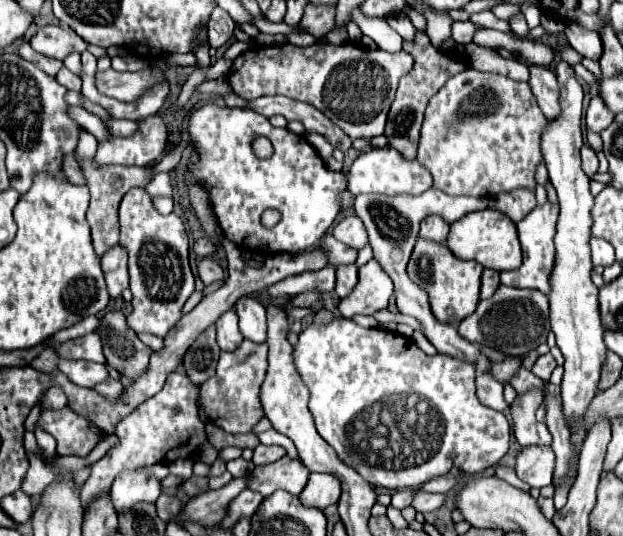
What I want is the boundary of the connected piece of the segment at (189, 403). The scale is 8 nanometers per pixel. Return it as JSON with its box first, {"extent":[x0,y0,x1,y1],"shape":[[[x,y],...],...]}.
{"extent":[81,372,207,510],"shape":[[[173,372],[171,378],[167,378],[167,384],[161,392],[157,392],[153,398],[139,404],[129,416],[125,416],[123,422],[117,424],[117,438],[119,444],[111,448],[99,462],[91,466],[91,476],[81,488],[81,508],[87,510],[89,504],[93,504],[99,496],[107,494],[113,480],[123,470],[135,470],[139,466],[151,466],[151,464],[171,464],[179,458],[191,456],[191,432],[193,432],[193,452],[207,440],[205,436],[205,424],[199,418],[197,410],[197,396],[199,386],[191,384],[185,374]]]}

